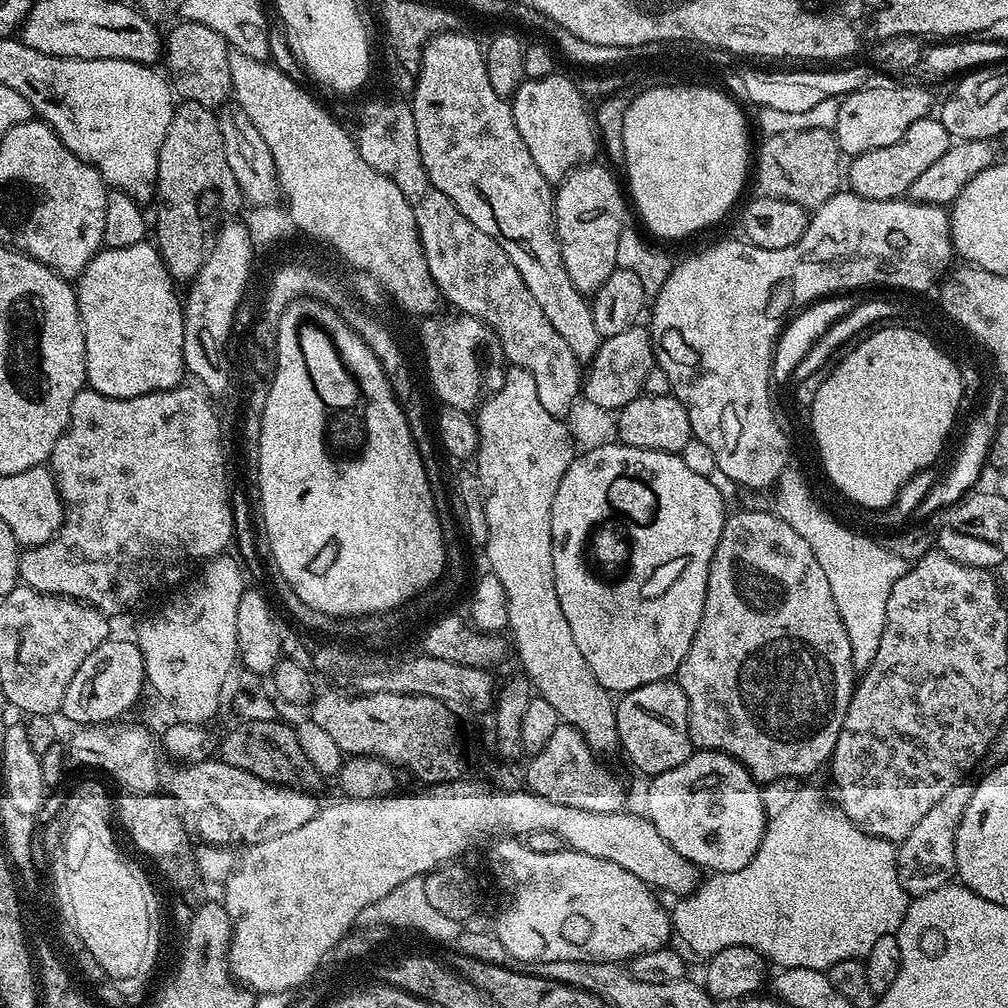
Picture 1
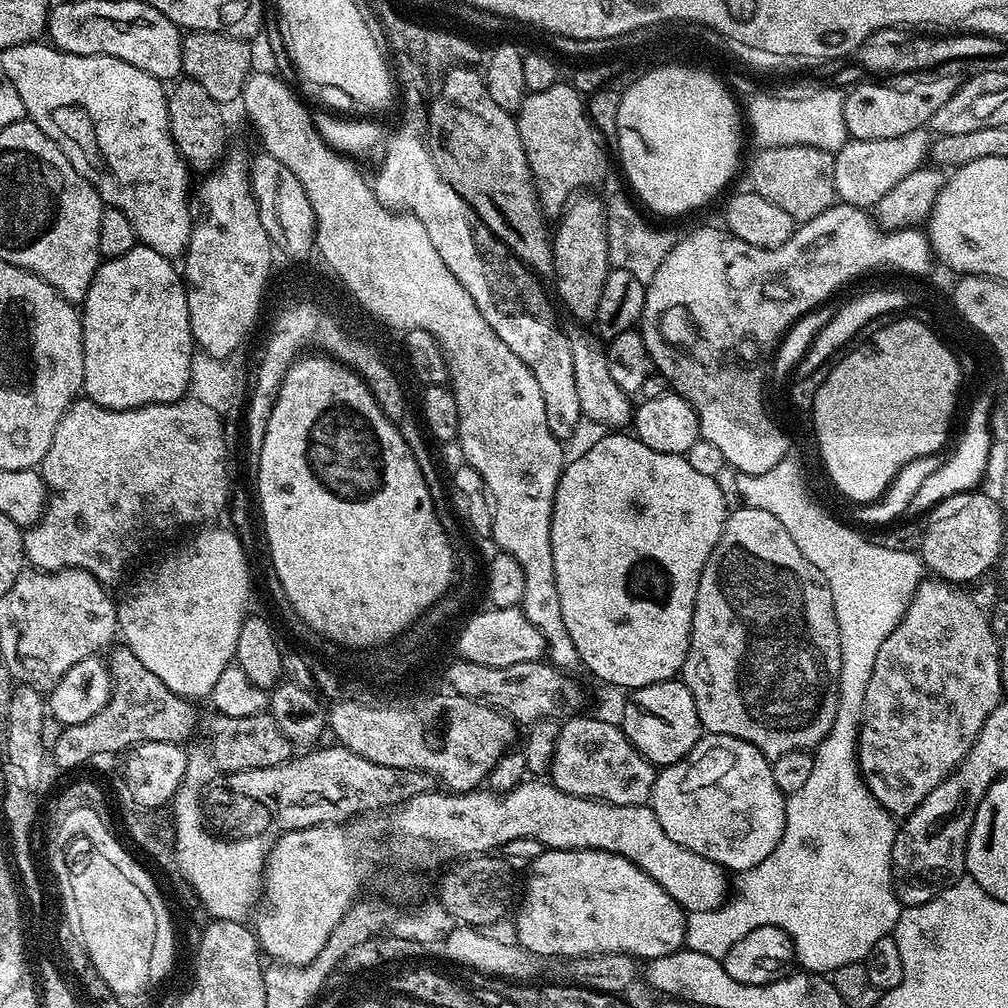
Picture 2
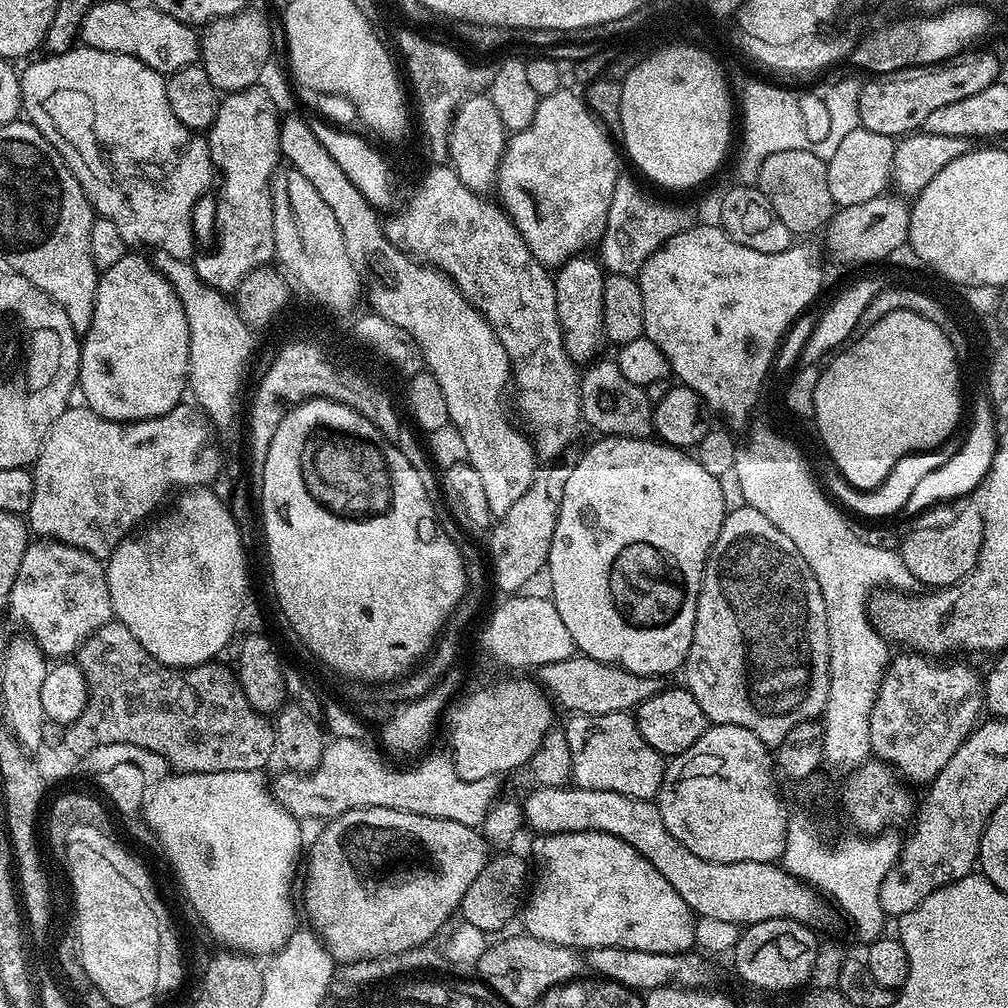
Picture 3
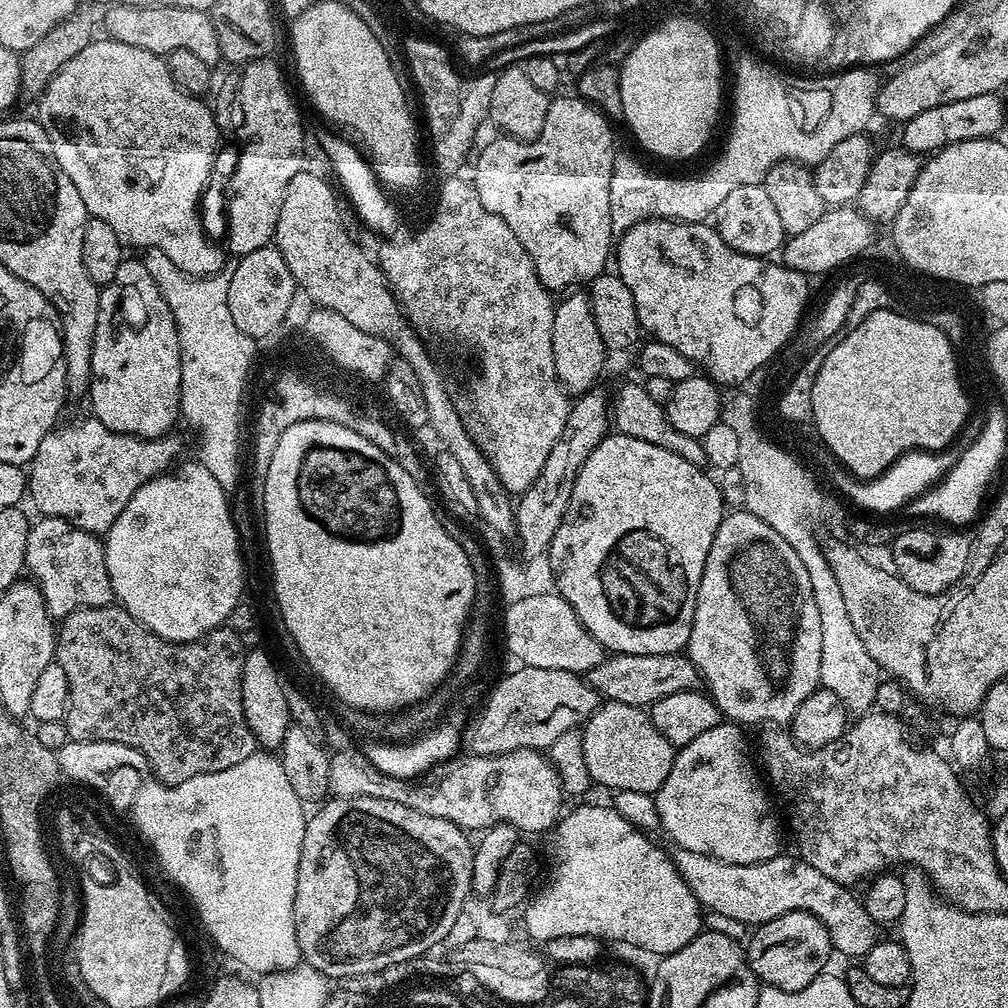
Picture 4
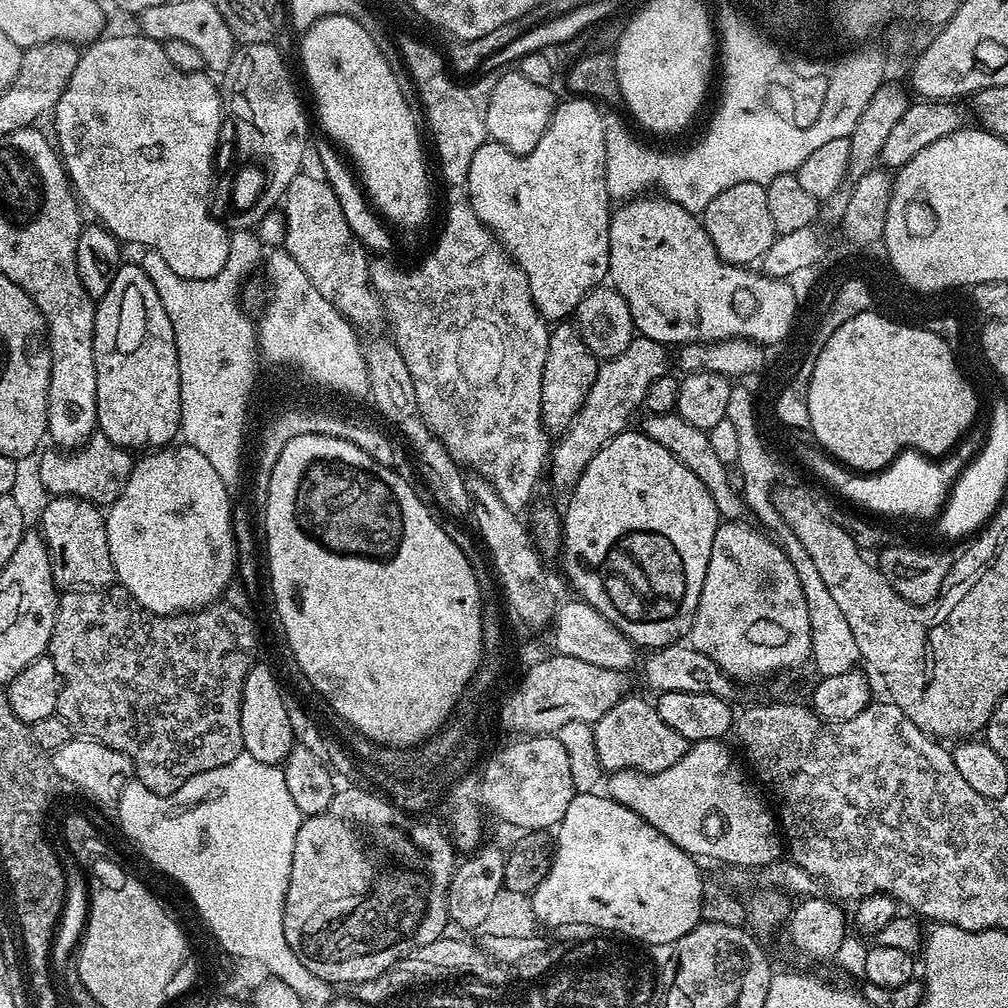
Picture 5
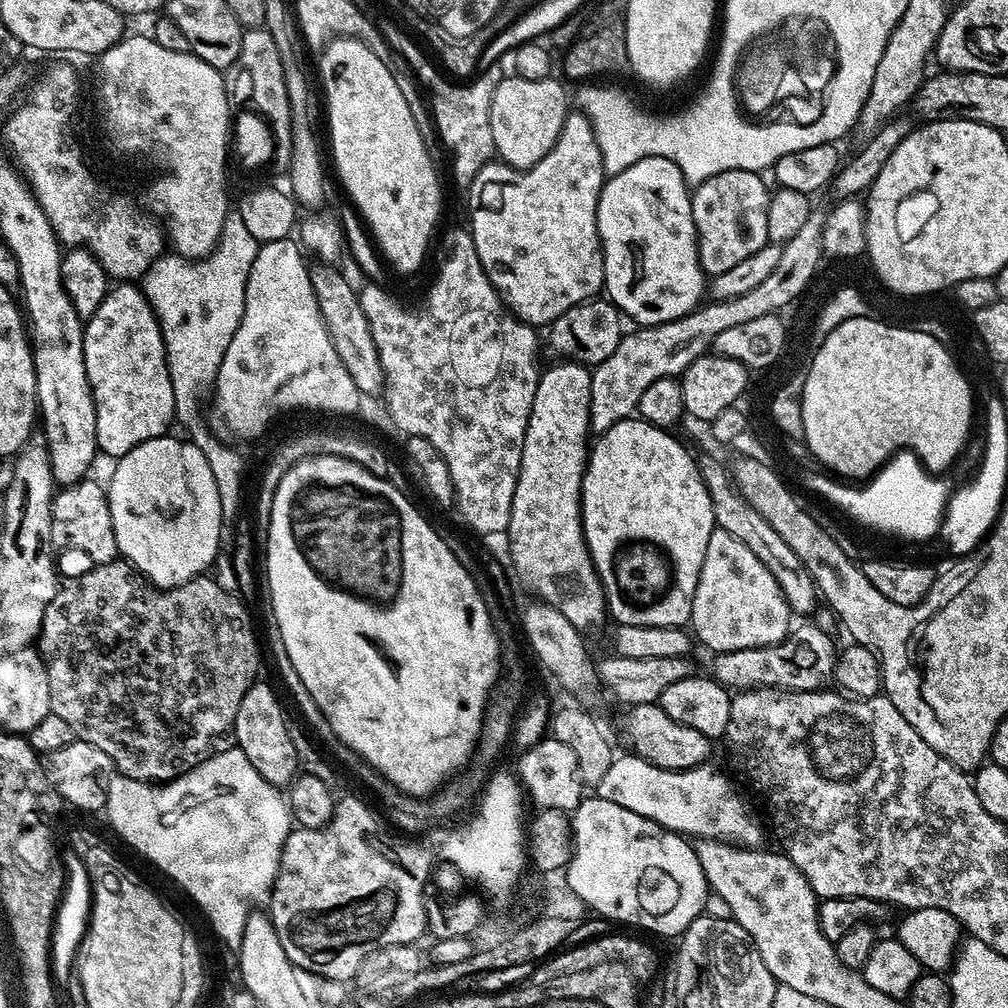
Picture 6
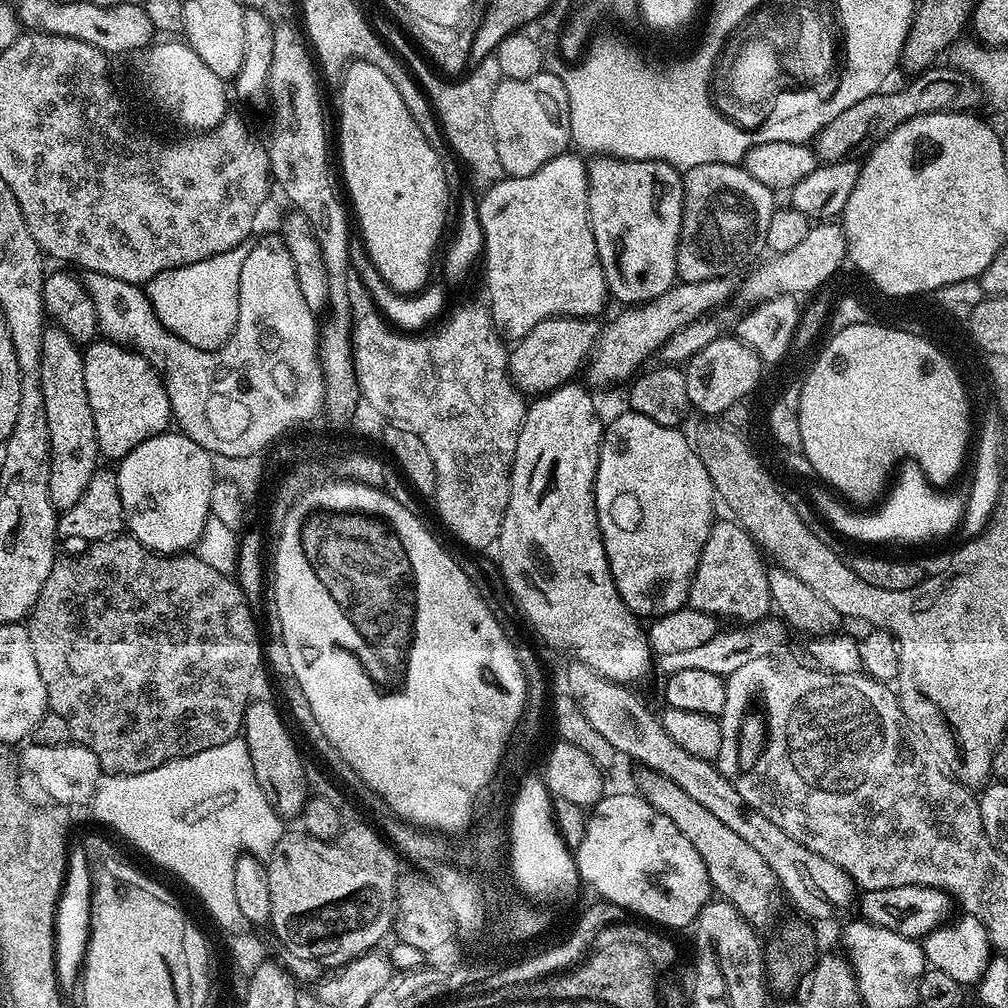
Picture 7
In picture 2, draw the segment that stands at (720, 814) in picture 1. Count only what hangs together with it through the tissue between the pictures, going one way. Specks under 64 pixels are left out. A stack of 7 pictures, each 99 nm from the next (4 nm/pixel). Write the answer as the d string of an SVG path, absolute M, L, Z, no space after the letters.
M710 732L701 735L686 758L659 769L652 787L650 806L658 822L662 822L662 830L666 830L678 846L686 846L686 850L694 850L694 854L710 858L710 862L721 864L729 873L739 874L758 866L758 862L778 846L784 833L786 795L775 784L772 766L773 761L764 756L758 746L742 738L730 738L730 734Z

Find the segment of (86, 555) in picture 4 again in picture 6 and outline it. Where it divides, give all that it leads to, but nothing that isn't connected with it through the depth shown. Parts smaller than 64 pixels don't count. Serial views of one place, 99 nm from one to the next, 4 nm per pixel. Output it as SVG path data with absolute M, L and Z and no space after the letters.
M85 478L77 484L61 487L52 498L52 531L64 536L80 552L92 559L93 565L108 564L117 559L114 522L108 505L108 494L103 483Z

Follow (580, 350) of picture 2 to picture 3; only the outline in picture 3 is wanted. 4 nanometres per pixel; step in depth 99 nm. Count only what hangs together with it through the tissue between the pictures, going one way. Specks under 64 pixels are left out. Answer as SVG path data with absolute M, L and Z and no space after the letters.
M608 358L597 359L595 362L587 365L580 372L580 414L585 425L600 431L601 437L606 436L625 436L626 438L648 438L653 435L652 410L653 404L648 400L648 394L645 389L640 388L634 382L629 382L624 375L620 373L615 359Z

